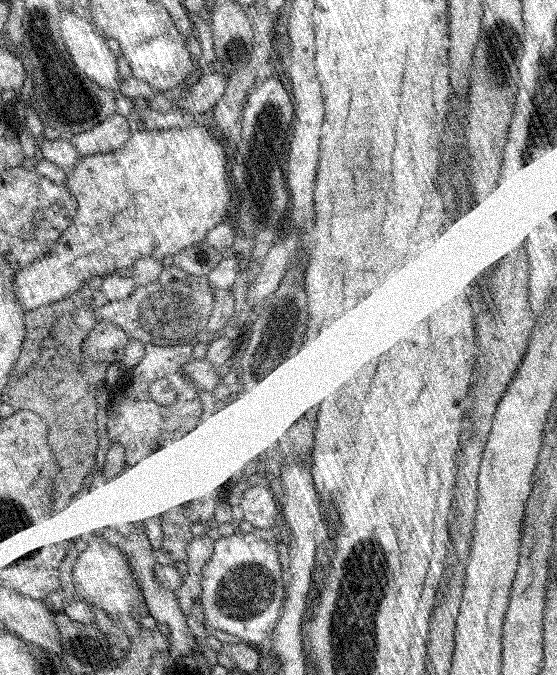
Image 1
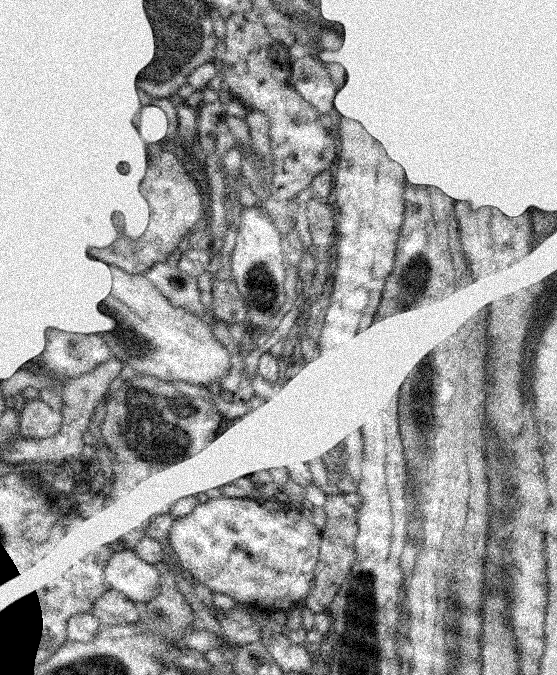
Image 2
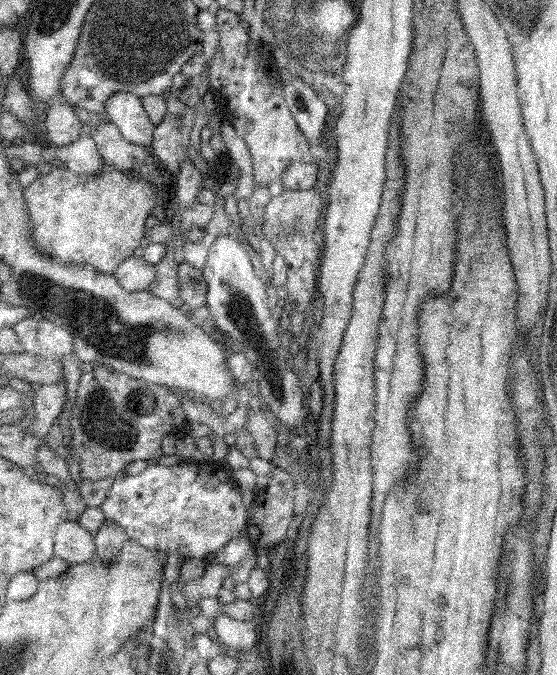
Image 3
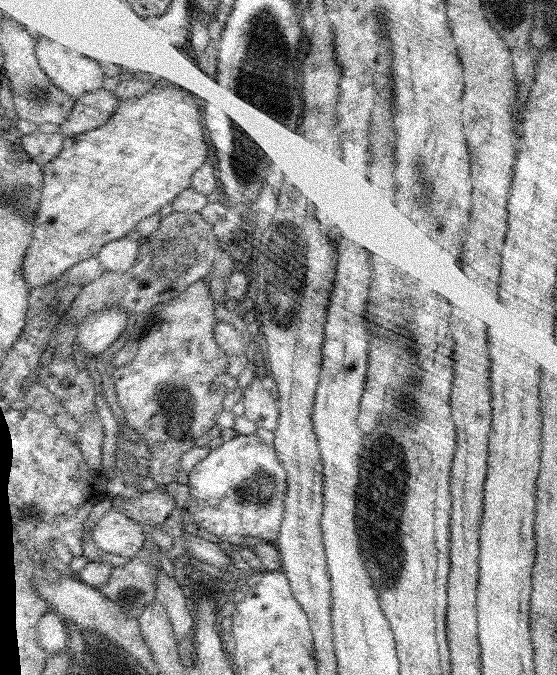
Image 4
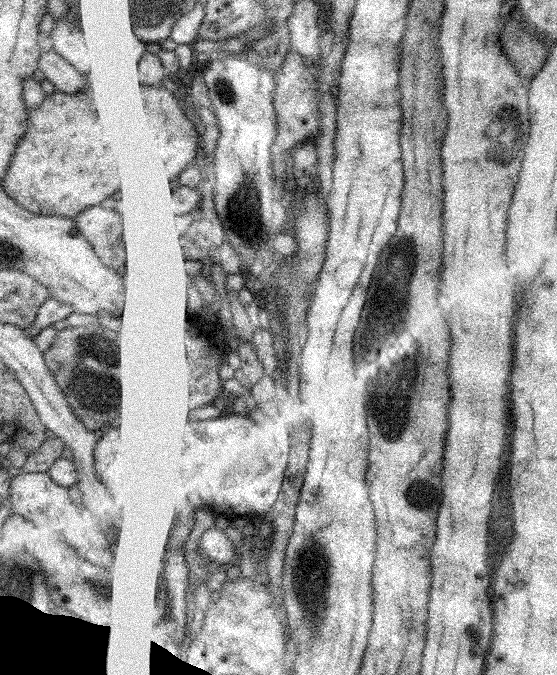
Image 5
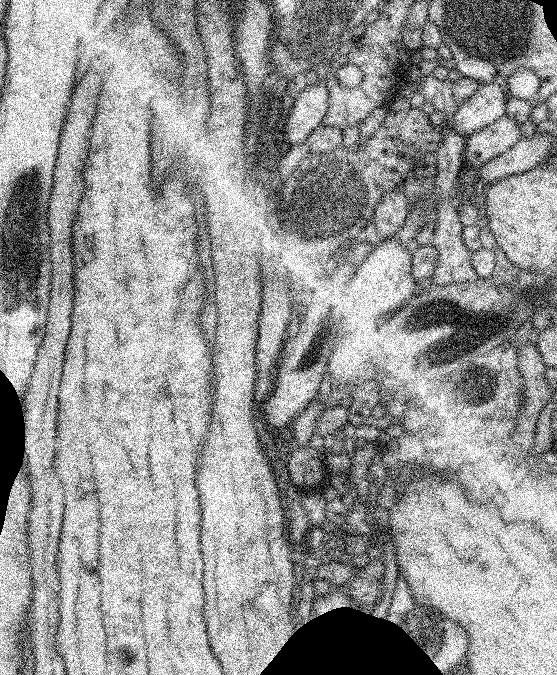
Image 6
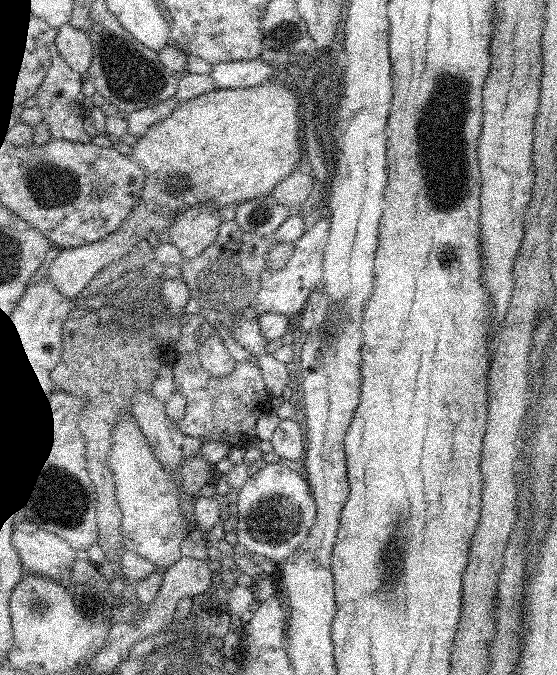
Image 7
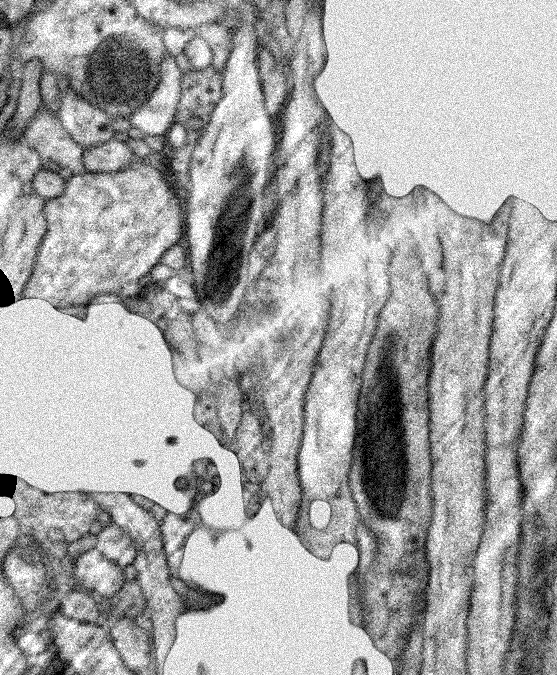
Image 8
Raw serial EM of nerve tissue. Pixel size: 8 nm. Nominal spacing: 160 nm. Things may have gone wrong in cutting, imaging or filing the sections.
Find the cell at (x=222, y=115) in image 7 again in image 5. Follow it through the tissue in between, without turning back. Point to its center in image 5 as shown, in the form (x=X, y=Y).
(x=81, y=148)

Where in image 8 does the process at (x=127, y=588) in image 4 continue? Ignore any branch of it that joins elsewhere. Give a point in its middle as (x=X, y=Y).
(x=129, y=602)

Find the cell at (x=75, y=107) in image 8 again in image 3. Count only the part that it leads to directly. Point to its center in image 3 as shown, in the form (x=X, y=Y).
(x=124, y=110)

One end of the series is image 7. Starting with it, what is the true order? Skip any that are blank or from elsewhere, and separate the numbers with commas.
7, 1, 4, 8, 5, 2, 3, 6

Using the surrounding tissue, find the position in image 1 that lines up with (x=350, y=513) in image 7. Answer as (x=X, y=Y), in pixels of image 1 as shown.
(x=317, y=573)

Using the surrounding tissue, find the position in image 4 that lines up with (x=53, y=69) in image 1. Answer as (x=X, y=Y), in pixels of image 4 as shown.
(x=18, y=66)

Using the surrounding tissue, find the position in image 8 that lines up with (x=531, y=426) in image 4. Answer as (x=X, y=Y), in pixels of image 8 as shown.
(x=518, y=504)

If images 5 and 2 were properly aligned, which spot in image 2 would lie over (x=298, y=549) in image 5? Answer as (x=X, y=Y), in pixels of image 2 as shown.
(x=348, y=639)

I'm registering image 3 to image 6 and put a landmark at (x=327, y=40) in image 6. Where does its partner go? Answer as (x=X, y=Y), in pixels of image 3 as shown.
(x=297, y=64)

